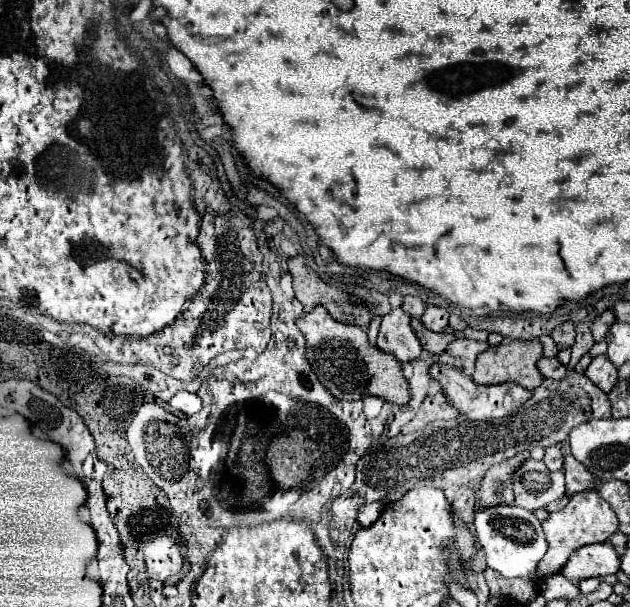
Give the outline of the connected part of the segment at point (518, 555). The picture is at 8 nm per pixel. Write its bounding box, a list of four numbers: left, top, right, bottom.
[474,505,548,579]

